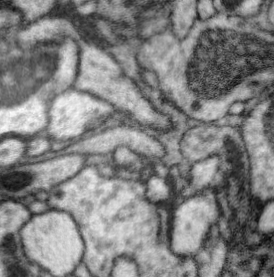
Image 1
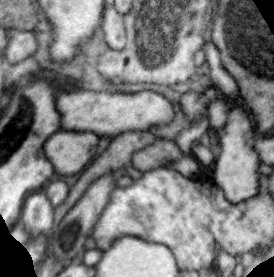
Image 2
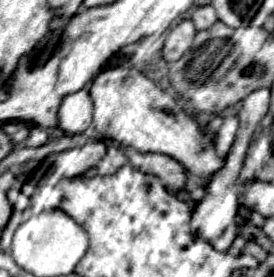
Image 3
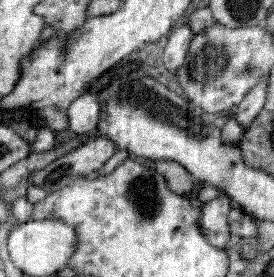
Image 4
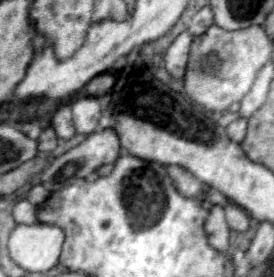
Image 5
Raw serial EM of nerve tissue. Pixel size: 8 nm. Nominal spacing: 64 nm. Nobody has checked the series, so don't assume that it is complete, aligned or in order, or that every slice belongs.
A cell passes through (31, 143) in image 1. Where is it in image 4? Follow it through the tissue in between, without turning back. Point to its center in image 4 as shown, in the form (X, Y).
(45, 142)

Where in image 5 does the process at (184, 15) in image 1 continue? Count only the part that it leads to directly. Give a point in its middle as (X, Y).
(177, 60)

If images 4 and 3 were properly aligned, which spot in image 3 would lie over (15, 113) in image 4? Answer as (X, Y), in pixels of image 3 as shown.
(15, 115)

